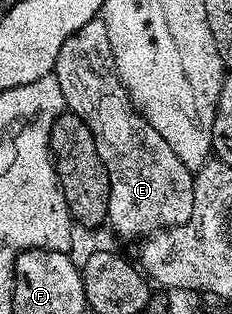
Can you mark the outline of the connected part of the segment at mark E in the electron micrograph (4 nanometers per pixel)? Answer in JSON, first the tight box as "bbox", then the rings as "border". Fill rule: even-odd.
{"bbox":[55,17,195,241],"border":[[[98,17],[87,21],[87,25],[83,25],[83,29],[75,29],[75,33],[71,33],[71,37],[67,37],[67,41],[63,41],[63,49],[59,49],[57,58],[56,75],[55,86],[63,93],[66,108],[75,112],[83,121],[83,125],[87,125],[87,129],[91,129],[91,137],[95,137],[95,149],[99,149],[99,157],[103,157],[103,165],[107,165],[107,177],[111,181],[108,226],[113,226],[115,234],[122,235],[125,239],[137,239],[136,241],[144,240],[157,231],[164,231],[167,227],[182,227],[191,217],[191,205],[195,205],[194,172],[189,171],[187,165],[183,165],[183,161],[179,161],[179,157],[175,157],[175,149],[171,149],[171,145],[167,145],[167,141],[163,141],[163,137],[159,137],[159,133],[155,133],[155,129],[151,129],[151,125],[137,112],[137,107],[129,99],[127,89],[117,75],[117,66],[111,53],[111,37],[107,37],[107,25],[104,18]]]}

